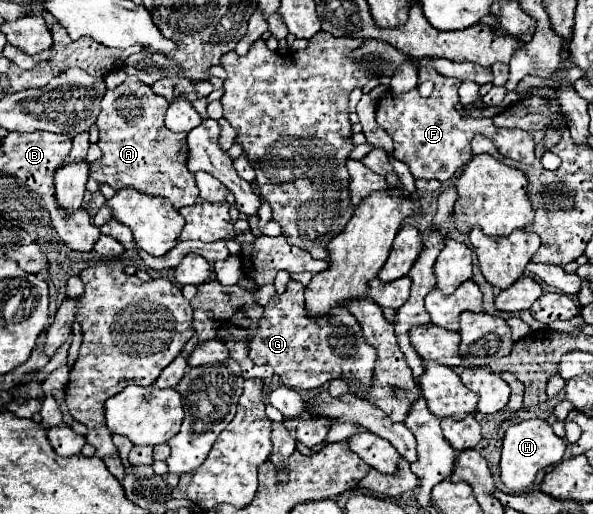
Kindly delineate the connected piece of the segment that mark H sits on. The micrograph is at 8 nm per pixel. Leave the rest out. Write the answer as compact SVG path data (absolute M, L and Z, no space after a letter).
M529 419L529 421L521 421L517 425L511 425L505 431L505 439L503 439L503 453L501 453L501 481L507 487L507 491L511 493L525 493L533 487L535 477L539 473L539 469L557 465L563 459L565 453L565 441L561 437L557 437L551 429L551 425L543 419Z

